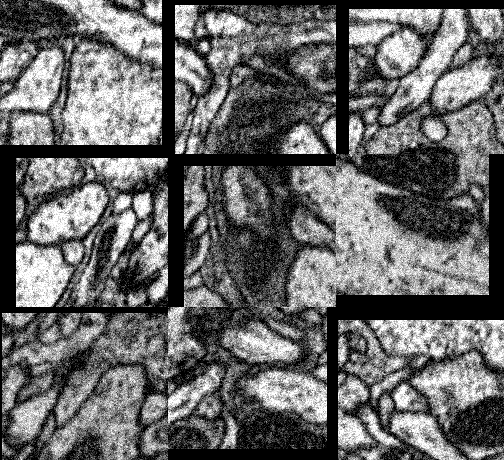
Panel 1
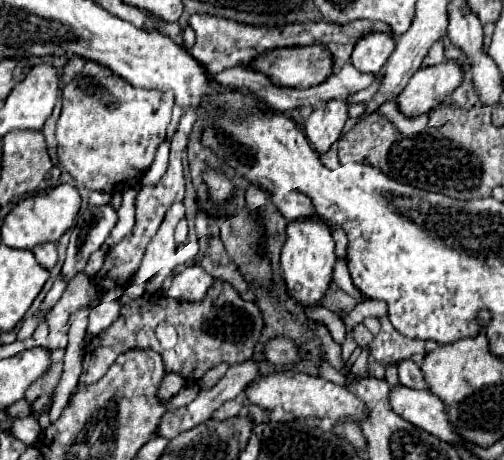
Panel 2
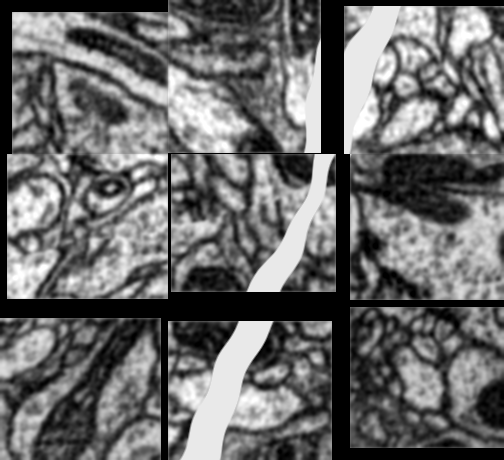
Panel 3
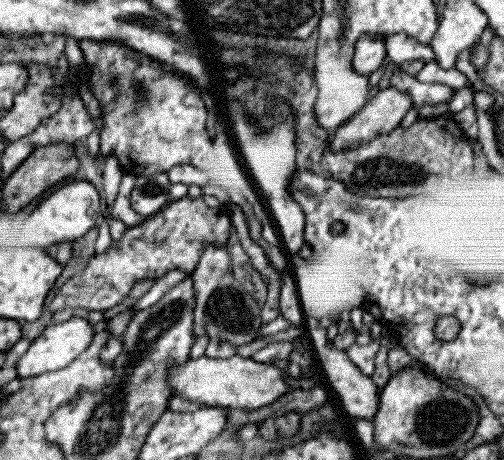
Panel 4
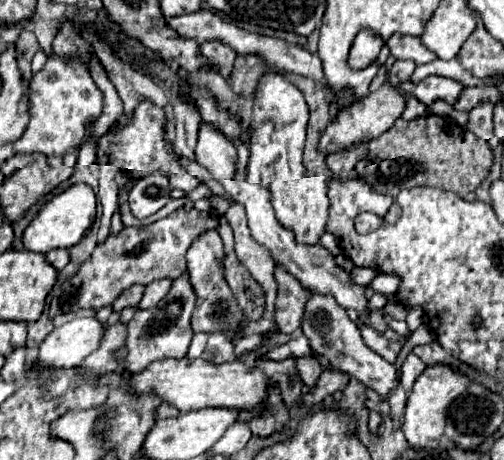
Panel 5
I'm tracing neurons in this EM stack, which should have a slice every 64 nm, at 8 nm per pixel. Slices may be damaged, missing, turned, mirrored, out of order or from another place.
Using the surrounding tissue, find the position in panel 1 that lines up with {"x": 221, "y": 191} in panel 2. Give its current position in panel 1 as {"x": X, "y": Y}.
{"x": 247, "y": 198}

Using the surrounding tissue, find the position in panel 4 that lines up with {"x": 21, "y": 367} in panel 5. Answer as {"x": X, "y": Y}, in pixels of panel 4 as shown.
{"x": 18, "y": 364}

